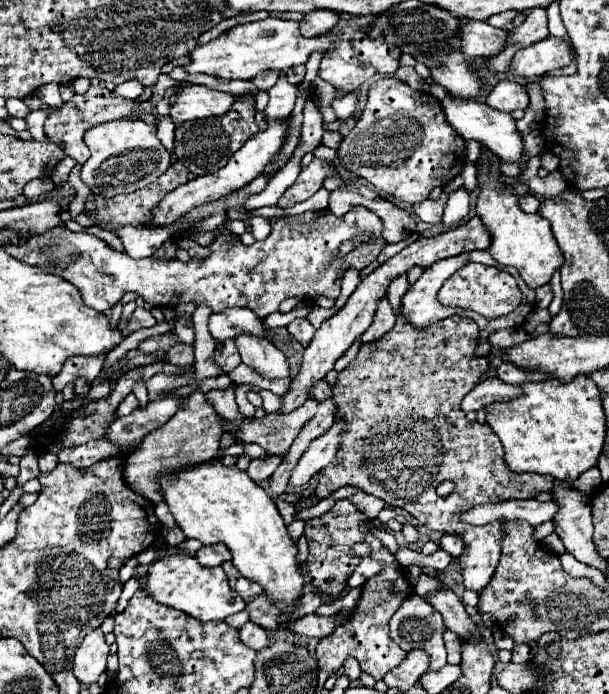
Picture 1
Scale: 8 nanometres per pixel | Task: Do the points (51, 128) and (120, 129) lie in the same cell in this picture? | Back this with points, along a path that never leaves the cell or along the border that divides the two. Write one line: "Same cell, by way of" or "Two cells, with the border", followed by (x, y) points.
Two cells, with the border (83, 165), (90, 158), (91, 154), (90, 149), (85, 145), (84, 134), (90, 128), (102, 122), (129, 117)

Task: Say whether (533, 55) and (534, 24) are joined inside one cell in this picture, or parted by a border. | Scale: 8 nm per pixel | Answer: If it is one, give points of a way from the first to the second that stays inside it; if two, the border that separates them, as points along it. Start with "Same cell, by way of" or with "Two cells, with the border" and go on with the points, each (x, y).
Two cells, with the border (507, 72), (508, 62), (518, 50), (533, 46), (545, 40), (549, 35)

